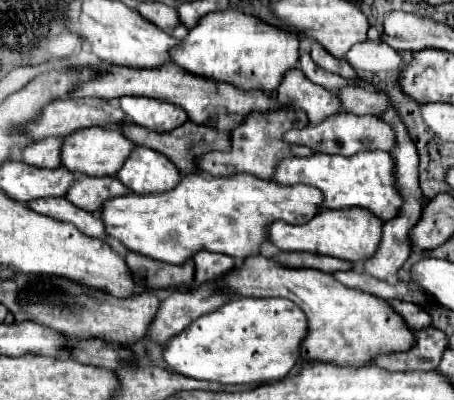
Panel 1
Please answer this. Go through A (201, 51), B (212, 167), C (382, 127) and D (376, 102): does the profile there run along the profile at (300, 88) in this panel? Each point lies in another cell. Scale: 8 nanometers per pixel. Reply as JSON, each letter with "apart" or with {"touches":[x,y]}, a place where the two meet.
{"A":{"touches":[283,77]},"B":{"touches":[302,110]},"C":{"touches":[325,119]},"D":{"touches":[340,100]}}

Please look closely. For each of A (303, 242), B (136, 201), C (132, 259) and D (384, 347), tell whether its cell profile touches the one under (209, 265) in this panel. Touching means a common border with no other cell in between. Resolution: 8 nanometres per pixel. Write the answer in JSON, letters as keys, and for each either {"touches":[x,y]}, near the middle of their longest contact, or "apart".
{"A":"apart","B":{"touches":[215,252]},"C":{"touches":[194,271]},"D":{"touches":[226,274]}}

